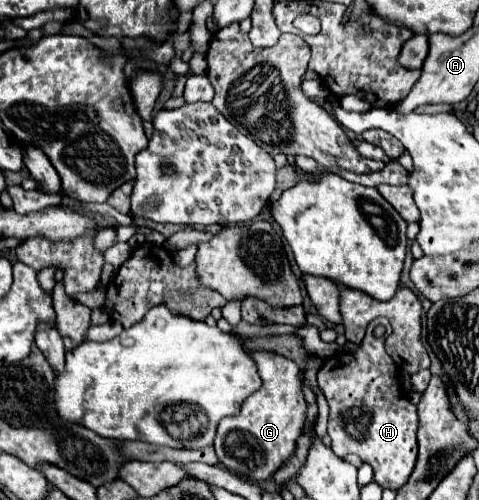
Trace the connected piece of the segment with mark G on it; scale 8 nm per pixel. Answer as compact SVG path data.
M267 350L253 352L253 360L263 384L243 402L237 416L229 416L219 422L215 452L221 464L243 480L261 482L273 476L275 470L293 456L295 440L301 436L307 406L301 390L301 370L293 360Z

